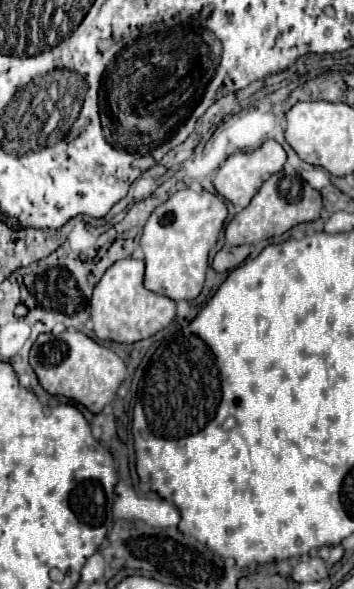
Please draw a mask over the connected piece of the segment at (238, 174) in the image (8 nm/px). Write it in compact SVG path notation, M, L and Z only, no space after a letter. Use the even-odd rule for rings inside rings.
M266 141L262 147L258 147L256 151L250 151L250 153L234 153L234 155L230 155L228 159L226 159L226 163L218 169L218 173L214 175L214 187L216 187L216 191L224 197L224 199L228 199L230 203L234 203L236 207L248 207L250 205L250 199L258 193L258 187L262 187L262 183L270 177L270 175L274 175L274 173L278 173L278 171L282 171L282 167L284 167L284 163L286 163L286 151L282 149L282 145L280 143L276 143L276 141Z

